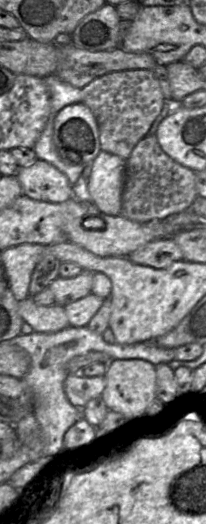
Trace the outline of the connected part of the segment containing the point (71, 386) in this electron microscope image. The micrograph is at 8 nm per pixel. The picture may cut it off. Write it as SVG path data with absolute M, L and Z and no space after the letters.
M80 373L68 374L64 381L66 397L79 409L82 409L89 400L101 397L105 387L105 376L86 377Z

